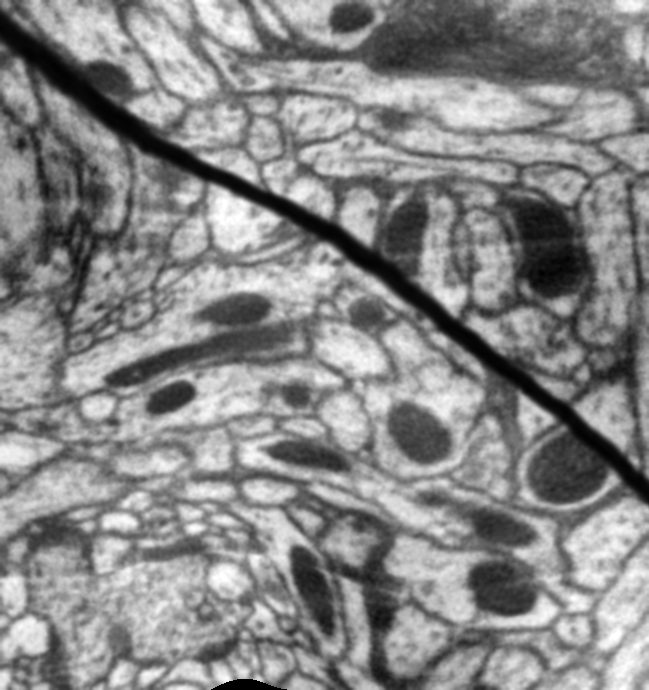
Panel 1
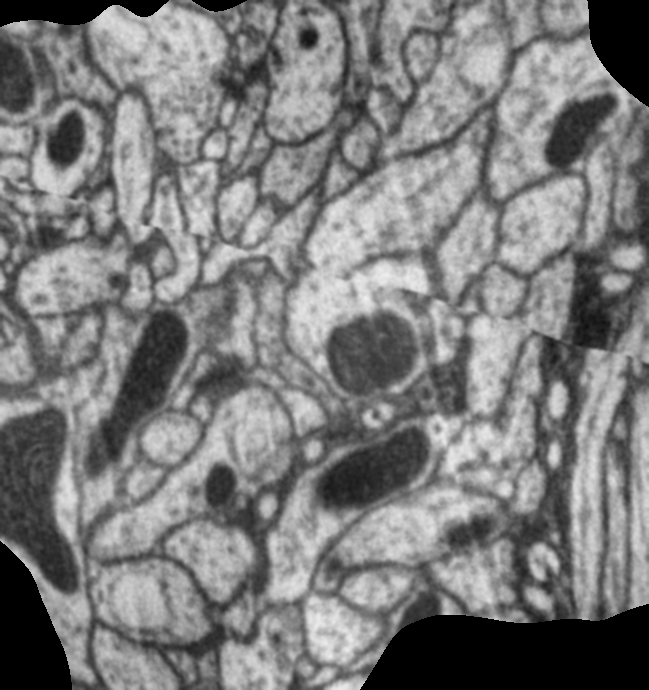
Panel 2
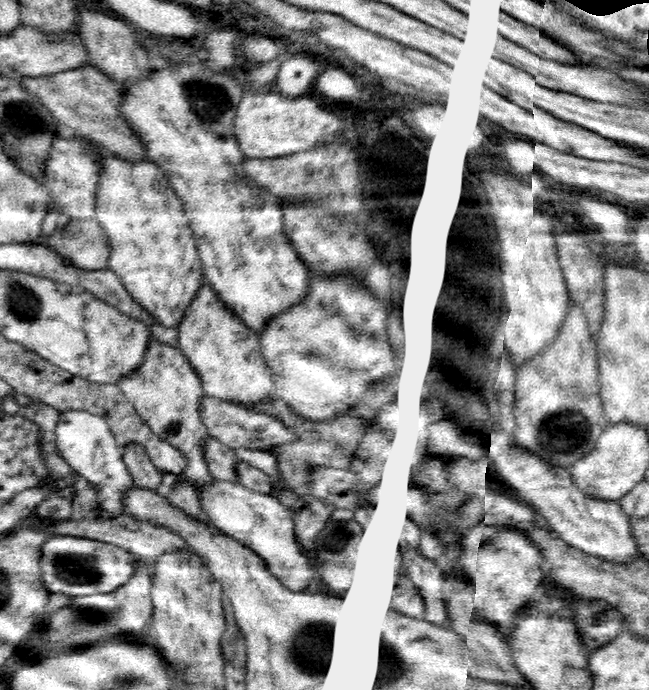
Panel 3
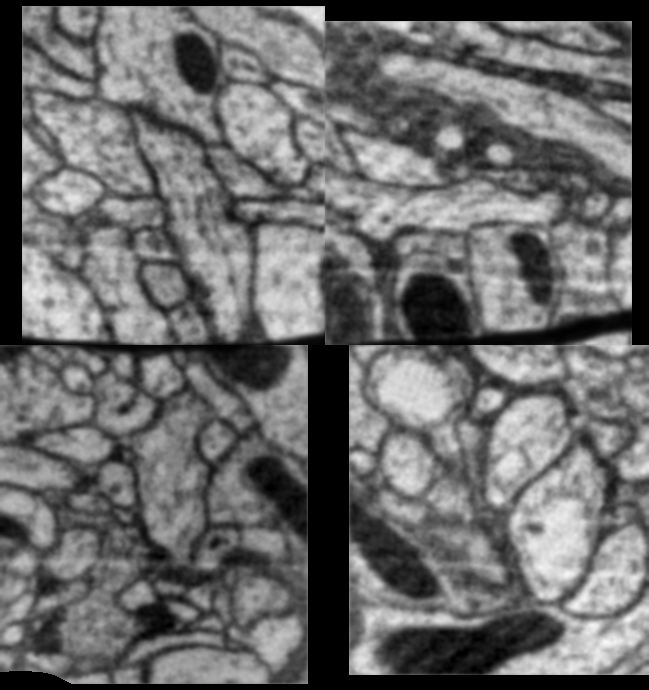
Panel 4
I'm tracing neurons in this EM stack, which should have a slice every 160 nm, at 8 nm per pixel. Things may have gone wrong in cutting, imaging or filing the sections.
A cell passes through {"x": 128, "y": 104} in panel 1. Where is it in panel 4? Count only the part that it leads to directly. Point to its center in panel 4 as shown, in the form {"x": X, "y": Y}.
{"x": 241, "y": 181}

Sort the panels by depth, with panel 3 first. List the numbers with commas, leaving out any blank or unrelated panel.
3, 2, 4, 1

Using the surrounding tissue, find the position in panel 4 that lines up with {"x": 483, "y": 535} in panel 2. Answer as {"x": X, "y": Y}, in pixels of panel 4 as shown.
{"x": 550, "y": 269}

